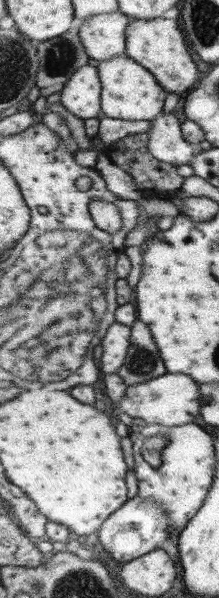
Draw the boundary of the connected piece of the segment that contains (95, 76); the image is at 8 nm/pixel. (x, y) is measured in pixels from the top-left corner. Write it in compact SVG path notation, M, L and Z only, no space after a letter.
M93 66L79 68L60 95L59 102L73 115L81 119L97 118L99 112L103 112L103 83L99 69Z

